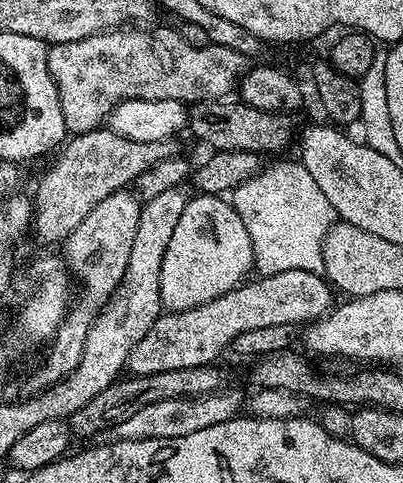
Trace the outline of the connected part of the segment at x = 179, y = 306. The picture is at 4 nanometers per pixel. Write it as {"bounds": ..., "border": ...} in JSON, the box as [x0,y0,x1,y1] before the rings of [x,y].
{"bounds":[161,194,256,311],"border":[[[197,194],[189,198],[178,218],[171,236],[170,245],[166,248],[166,255],[162,258],[161,267],[161,301],[163,310],[186,311],[208,301],[222,297],[227,291],[239,287],[253,274],[256,258],[250,241],[250,233],[246,233],[246,225],[242,225],[242,217],[238,217],[227,198],[218,195]]]}

